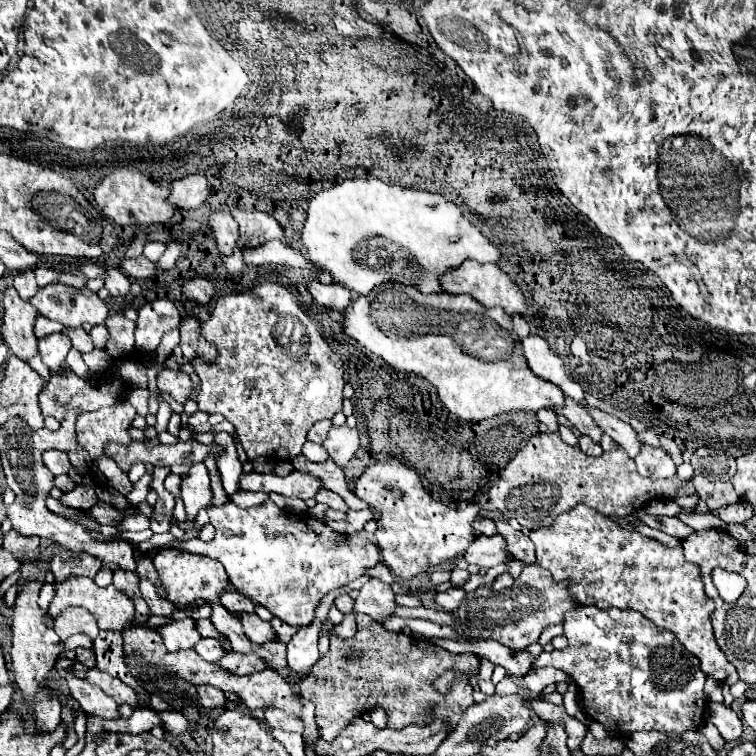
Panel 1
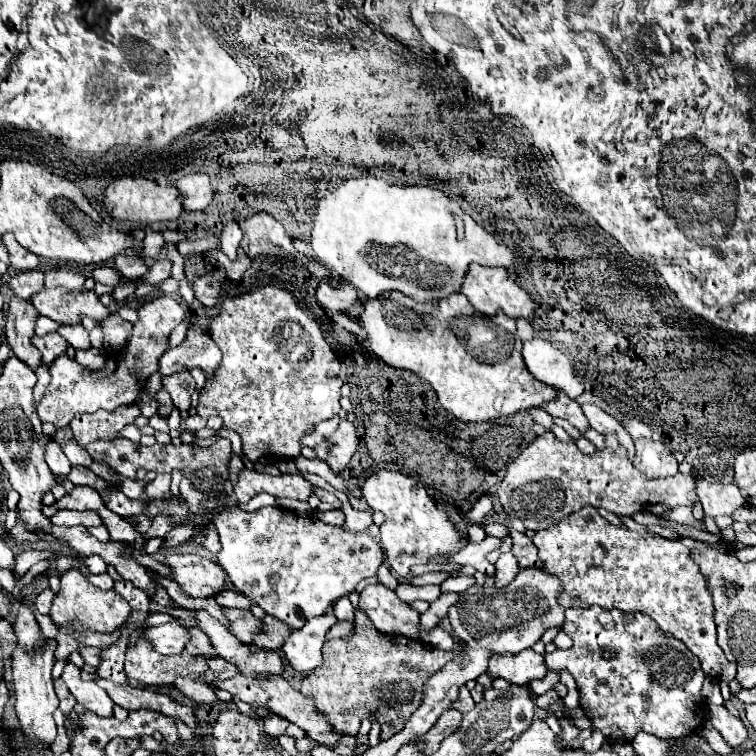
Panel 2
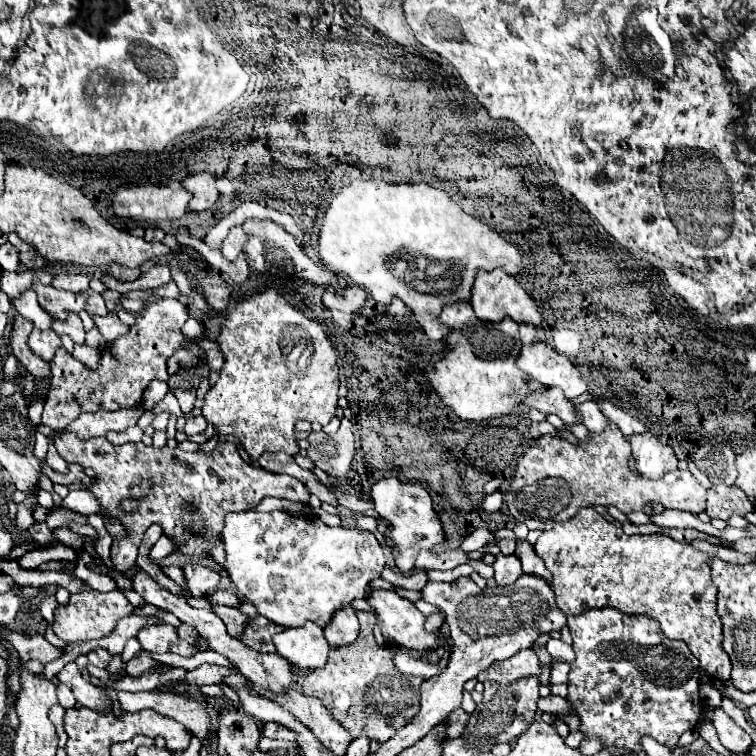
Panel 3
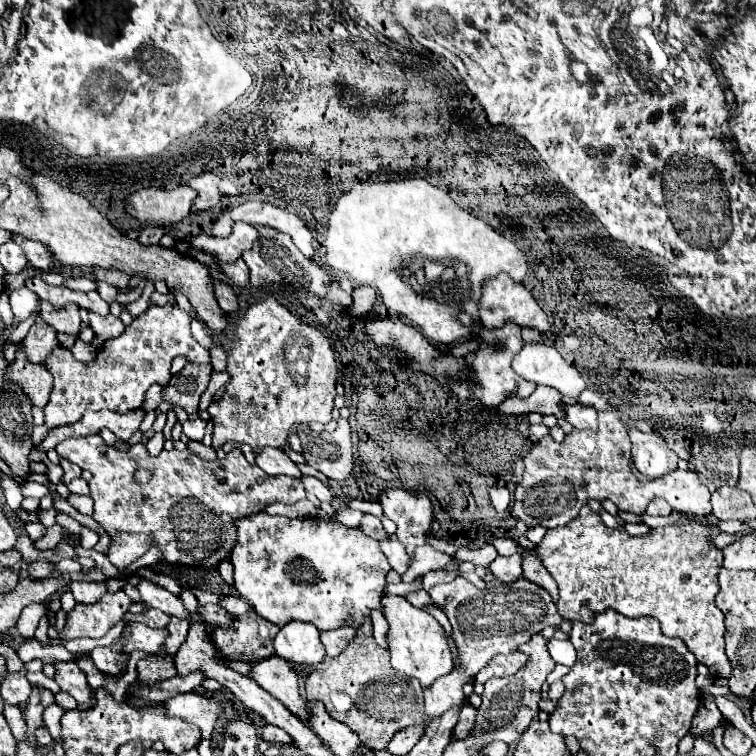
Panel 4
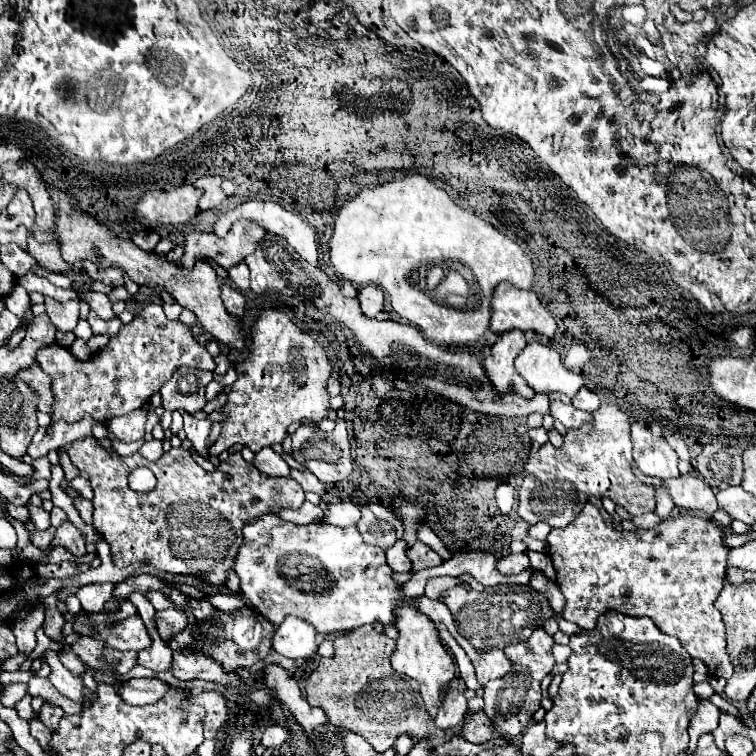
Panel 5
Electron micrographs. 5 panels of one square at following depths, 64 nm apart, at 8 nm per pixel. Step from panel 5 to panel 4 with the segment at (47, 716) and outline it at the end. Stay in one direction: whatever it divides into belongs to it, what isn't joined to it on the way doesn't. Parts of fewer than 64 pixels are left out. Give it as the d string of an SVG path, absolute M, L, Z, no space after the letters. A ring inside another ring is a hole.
M50 704L44 710L44 724L56 742L60 740L60 718L62 718L62 714L64 714L64 708L60 708L58 704Z

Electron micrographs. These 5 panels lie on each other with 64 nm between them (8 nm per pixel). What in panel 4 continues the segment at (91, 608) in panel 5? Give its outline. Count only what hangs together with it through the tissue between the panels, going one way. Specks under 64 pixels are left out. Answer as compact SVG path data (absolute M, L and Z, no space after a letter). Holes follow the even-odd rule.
M72 582L70 592L74 594L76 602L80 604L94 604L106 594L106 584L94 584L94 582Z

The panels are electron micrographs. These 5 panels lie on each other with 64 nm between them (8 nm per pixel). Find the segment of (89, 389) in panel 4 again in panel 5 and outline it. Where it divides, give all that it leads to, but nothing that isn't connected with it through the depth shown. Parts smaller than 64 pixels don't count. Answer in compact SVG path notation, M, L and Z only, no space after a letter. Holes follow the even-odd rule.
M144 304L130 324L122 324L120 332L110 338L108 346L100 352L94 352L88 360L78 360L70 354L68 348L60 344L42 346L36 352L38 366L48 372L54 380L54 412L52 422L82 420L84 414L90 414L96 422L106 422L114 416L130 414L132 410L142 408L152 394L172 376L180 366L210 370L214 372L216 362L204 346L200 346L188 328L178 322L170 322L164 310L158 304Z

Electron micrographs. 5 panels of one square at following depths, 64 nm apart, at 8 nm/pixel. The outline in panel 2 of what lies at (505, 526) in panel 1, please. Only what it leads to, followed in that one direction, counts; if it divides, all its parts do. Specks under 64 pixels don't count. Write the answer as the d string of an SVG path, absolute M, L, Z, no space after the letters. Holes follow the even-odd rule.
M512 530L510 538L514 542L512 552L516 554L522 568L540 568L540 570L544 570L544 564L540 564L538 556L536 556L536 546L532 544L530 538L526 538L526 534L520 534L520 532Z

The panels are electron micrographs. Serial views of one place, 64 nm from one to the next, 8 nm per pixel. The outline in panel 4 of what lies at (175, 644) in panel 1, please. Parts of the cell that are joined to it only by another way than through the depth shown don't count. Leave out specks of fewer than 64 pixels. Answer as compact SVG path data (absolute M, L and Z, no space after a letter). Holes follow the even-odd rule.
M128 622L128 630L124 630L118 636L118 644L122 646L124 652L134 652L134 650L142 650L142 652L156 652L160 648L160 644L164 642L164 630L152 630L150 626L142 624L142 622Z

